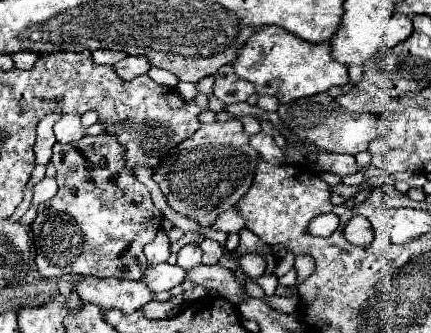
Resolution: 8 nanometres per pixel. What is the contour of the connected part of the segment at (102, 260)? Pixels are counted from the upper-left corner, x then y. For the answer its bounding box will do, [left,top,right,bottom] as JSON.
[31,133,163,279]

